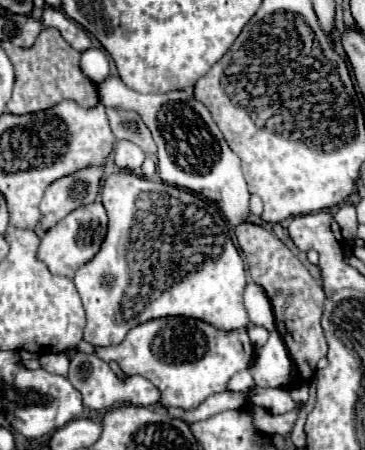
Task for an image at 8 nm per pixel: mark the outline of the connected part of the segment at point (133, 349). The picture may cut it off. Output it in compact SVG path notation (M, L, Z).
M159 317L153 321L145 321L141 325L135 325L125 341L115 347L97 347L95 355L101 357L103 361L115 361L125 373L129 375L143 375L149 379L155 387L161 391L161 405L175 405L183 409L195 409L199 407L209 395L225 391L227 381L243 371L249 369L253 361L253 345L247 337L247 329L233 329L233 331L223 331L217 329L205 321L193 319L193 317Z

